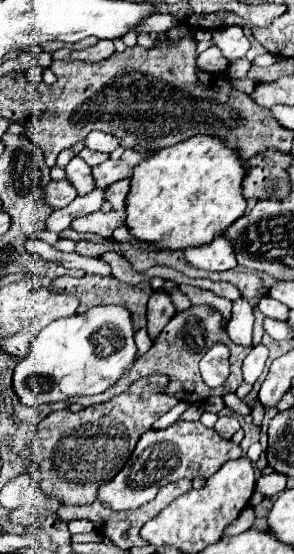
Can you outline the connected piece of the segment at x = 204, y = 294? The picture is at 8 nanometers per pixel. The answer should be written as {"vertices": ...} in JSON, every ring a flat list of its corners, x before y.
{"vertices":[[180,286,180,290,190,298,192,304,208,304,208,306,220,310,224,314,226,322,230,320,230,308,232,308,230,300,226,300,226,298,222,298,210,290,200,290,196,286]]}

